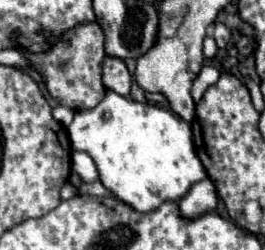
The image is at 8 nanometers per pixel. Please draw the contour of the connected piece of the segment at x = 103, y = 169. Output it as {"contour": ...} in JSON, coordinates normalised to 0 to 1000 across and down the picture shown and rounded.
{"contour":[[[408,364],[347,444],[294,444],[279,460],[279,484],[257,500],[257,548],[272,596],[317,604],[355,636],[385,740],[528,852],[574,852],[574,836],[596,836],[619,804],[679,804],[679,788],[694,788],[694,772],[709,772],[709,756],[740,724],[785,708],[770,660],[732,612],[725,492],[679,476],[649,444],[558,412],[513,412],[498,396],[438,380],[430,364]]]}

